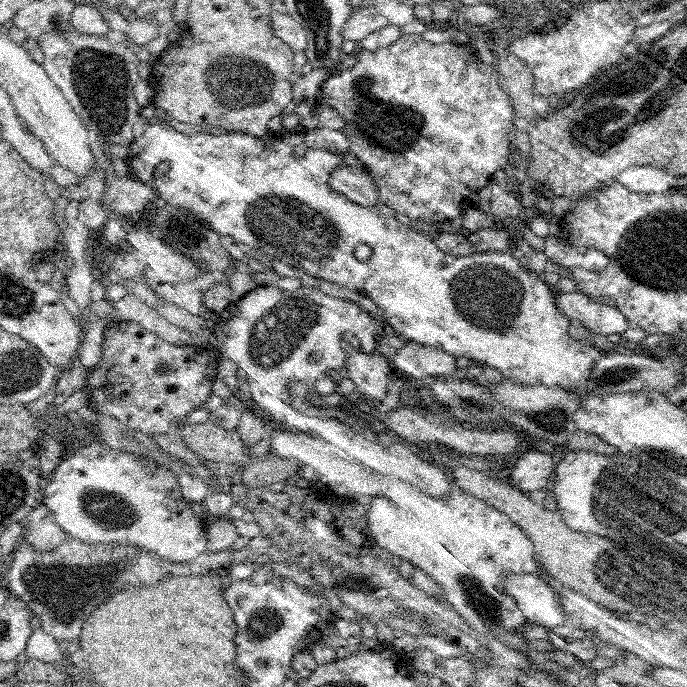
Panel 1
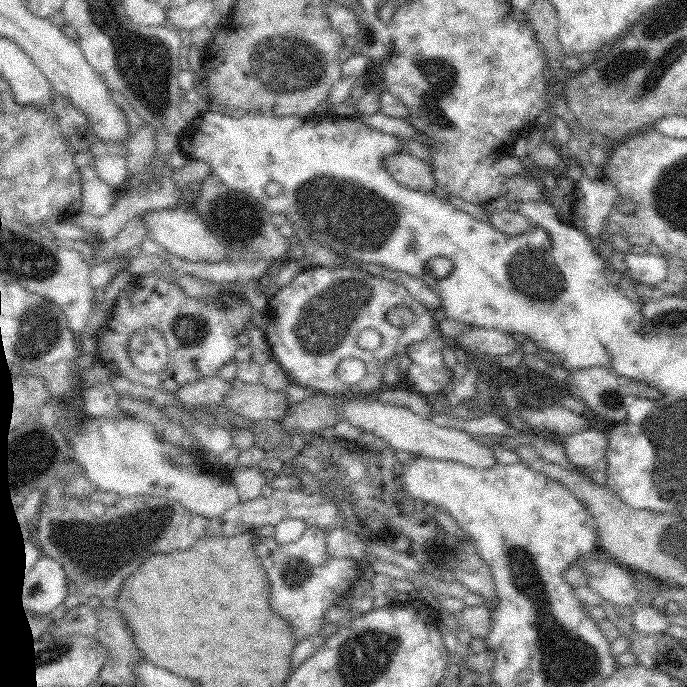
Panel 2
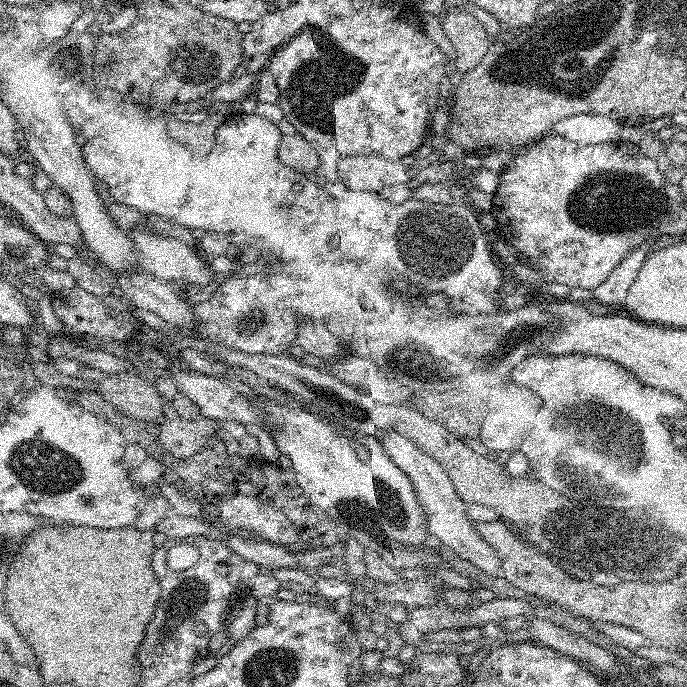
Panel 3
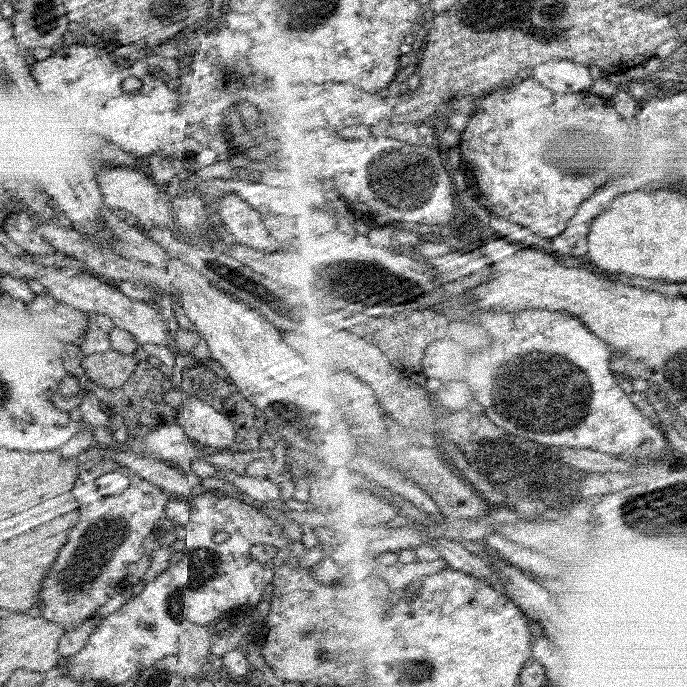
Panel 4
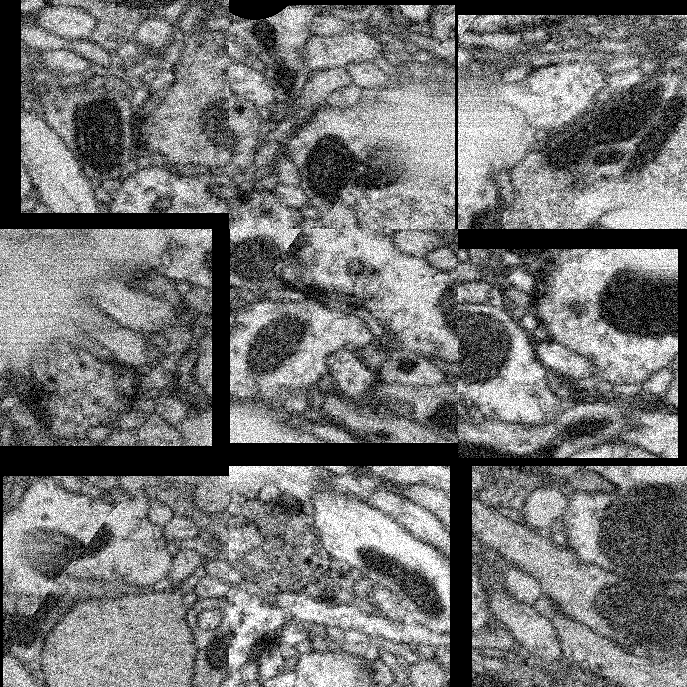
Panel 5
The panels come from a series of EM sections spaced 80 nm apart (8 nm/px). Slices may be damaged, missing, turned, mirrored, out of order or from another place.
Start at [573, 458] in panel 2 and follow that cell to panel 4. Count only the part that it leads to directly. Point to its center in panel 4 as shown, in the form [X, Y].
[444, 359]

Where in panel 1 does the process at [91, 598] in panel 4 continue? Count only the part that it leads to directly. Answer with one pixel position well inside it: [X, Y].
[277, 621]

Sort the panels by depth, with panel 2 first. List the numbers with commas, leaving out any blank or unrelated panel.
2, 1, 5, 3, 4

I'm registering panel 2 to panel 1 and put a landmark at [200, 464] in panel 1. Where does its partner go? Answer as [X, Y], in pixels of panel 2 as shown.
[225, 420]

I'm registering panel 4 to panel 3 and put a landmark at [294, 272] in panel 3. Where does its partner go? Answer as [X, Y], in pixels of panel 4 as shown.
[240, 176]

